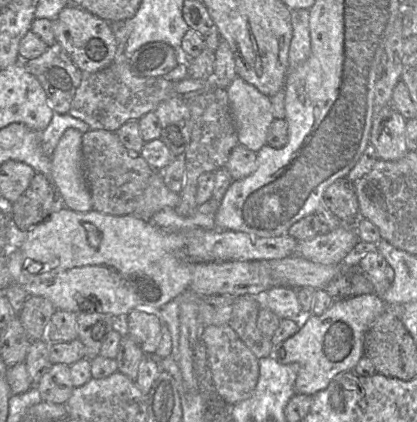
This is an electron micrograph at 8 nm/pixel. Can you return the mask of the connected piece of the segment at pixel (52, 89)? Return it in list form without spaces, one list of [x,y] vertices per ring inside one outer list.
[[[56,42],[39,57],[24,62],[45,90],[54,112],[67,114],[83,73],[62,46]]]

